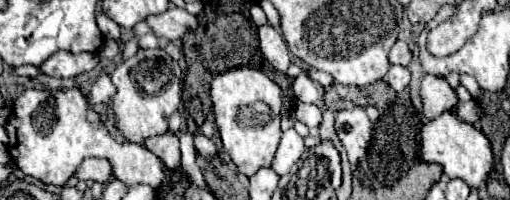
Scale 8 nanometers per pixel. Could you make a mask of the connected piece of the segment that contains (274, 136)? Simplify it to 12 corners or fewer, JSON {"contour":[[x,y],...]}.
{"contour":[[259,69],[213,77],[211,101],[237,173],[271,167],[283,93]]}

